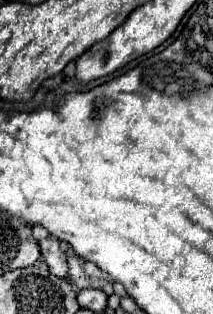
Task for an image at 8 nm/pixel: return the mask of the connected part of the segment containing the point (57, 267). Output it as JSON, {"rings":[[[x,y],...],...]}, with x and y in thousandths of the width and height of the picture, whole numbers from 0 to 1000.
{"rings":[[[216,758],[216,764],[188,764],[188,796],[197,796],[207,834],[225,841],[225,860],[235,860],[244,873],[263,873],[272,885],[329,892],[310,809],[282,796],[282,771],[272,771],[263,758]]]}

